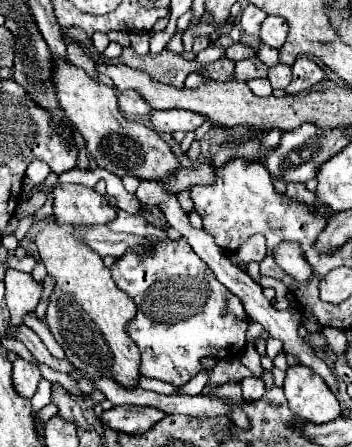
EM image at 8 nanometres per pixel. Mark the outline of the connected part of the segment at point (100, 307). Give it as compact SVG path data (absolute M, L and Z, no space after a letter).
M71 226L43 228L37 238L37 250L55 278L55 290L49 296L47 324L55 340L65 350L67 360L91 378L113 378L123 388L137 388L139 382L139 348L127 336L127 324L137 314L133 300L119 292L109 268L99 254L91 252L71 232Z

